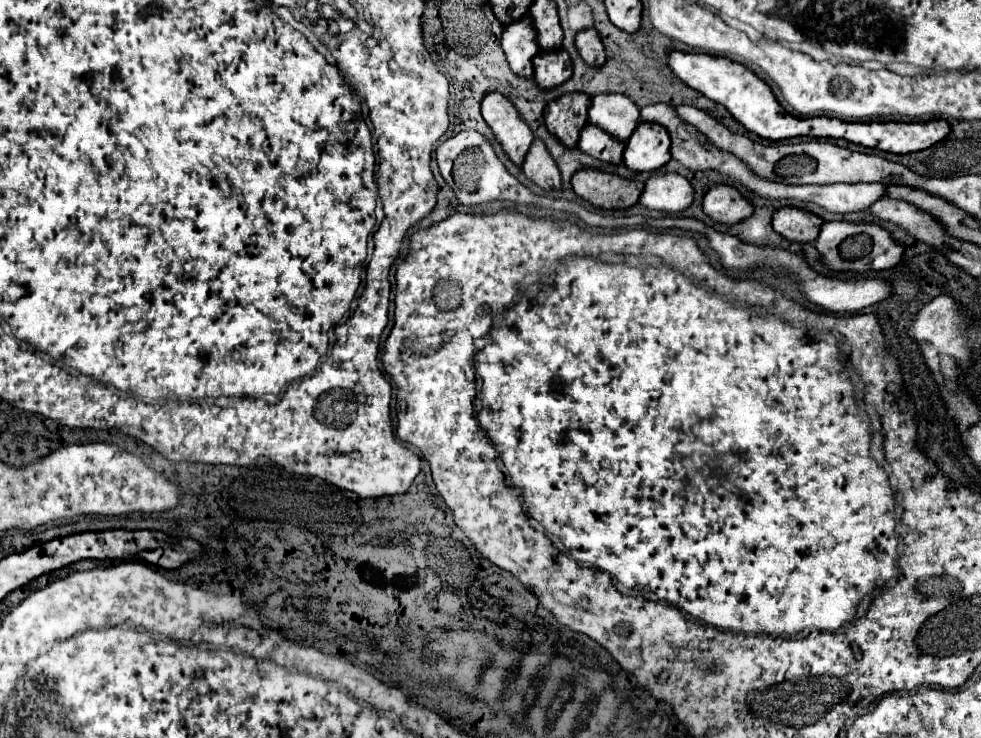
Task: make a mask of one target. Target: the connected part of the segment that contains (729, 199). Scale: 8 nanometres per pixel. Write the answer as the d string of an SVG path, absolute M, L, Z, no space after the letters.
M714 186L702 202L704 212L718 224L734 226L752 214L752 206L732 186Z

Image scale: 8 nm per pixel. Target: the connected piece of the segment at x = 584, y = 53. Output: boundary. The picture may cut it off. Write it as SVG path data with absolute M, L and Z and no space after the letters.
M588 28L588 30L582 30L576 34L576 48L578 48L578 54L580 58L588 64L588 66L594 66L594 68L600 68L604 62L606 62L606 54L604 54L604 46L600 42L600 36L594 28Z

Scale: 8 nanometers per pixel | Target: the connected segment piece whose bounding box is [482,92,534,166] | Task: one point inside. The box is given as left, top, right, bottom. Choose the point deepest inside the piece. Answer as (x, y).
(510, 130)

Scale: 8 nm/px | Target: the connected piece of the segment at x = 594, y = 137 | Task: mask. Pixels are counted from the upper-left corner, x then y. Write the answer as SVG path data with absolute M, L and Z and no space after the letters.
M586 124L584 130L580 132L580 140L578 140L578 148L580 152L608 162L608 164L620 164L622 162L622 152L624 152L624 144L618 142L616 138L612 138L610 134L606 134L604 130L600 130L598 126Z

